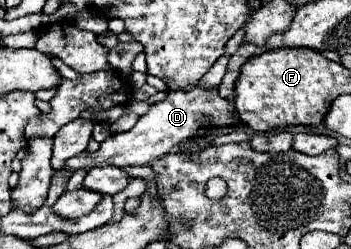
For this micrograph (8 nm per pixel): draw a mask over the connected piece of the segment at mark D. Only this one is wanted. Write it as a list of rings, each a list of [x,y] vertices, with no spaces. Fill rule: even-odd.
[[[197,86],[189,92],[167,92],[165,100],[153,104],[149,108],[149,112],[139,118],[135,128],[131,128],[129,132],[123,132],[123,134],[109,136],[101,144],[101,148],[93,154],[81,152],[73,160],[67,160],[63,172],[65,170],[79,170],[79,168],[89,170],[89,168],[95,168],[95,166],[119,166],[119,168],[123,168],[123,166],[151,164],[159,156],[175,152],[185,140],[193,138],[199,130],[199,118],[201,116],[209,116],[215,122],[215,126],[219,126],[219,128],[233,128],[233,124],[237,122],[235,112],[231,108],[231,102],[221,98],[217,94],[217,88]]]

